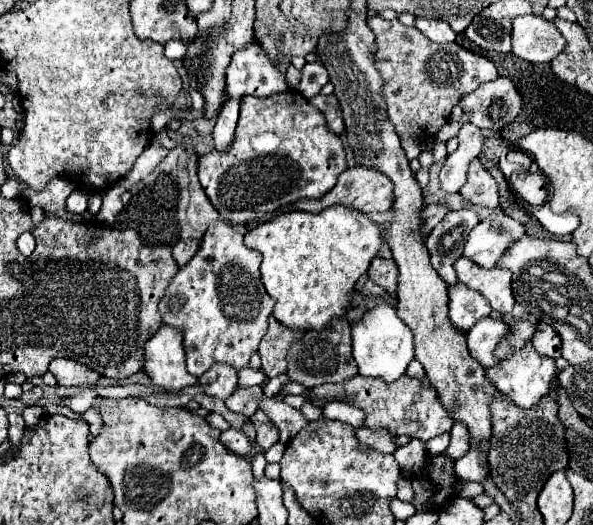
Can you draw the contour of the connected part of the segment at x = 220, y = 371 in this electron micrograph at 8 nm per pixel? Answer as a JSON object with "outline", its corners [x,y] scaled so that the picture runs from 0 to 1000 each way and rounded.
{"outline":[[[361,691],[361,699],[347,707],[347,714],[334,718],[334,730],[351,752],[381,760],[384,752],[391,752],[391,745],[401,733],[401,707],[395,707],[391,699],[381,699],[378,691]]]}

